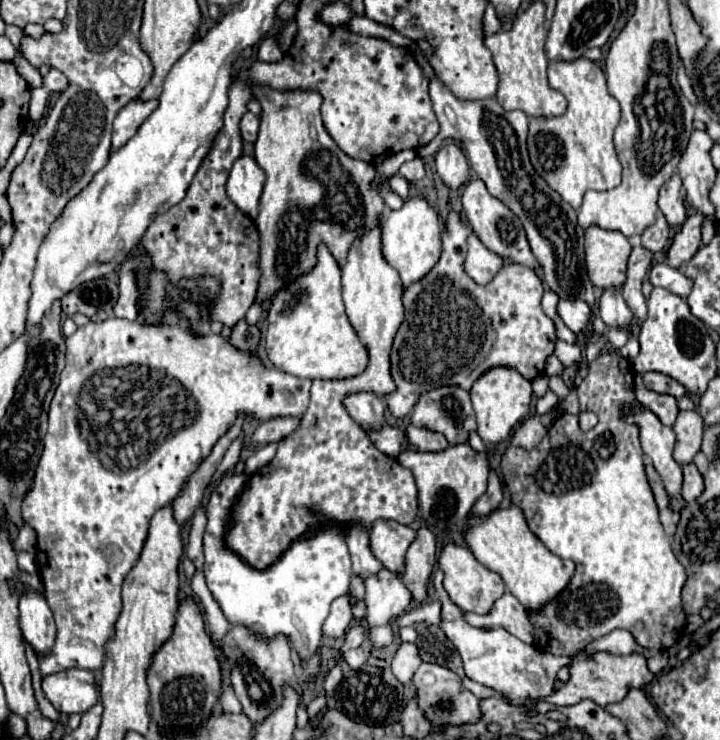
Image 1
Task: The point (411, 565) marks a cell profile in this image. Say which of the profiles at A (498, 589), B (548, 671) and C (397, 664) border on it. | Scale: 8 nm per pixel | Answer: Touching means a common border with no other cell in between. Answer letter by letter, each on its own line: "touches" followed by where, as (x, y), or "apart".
A: touches (436, 557)
B: touches (431, 575)
C: apart

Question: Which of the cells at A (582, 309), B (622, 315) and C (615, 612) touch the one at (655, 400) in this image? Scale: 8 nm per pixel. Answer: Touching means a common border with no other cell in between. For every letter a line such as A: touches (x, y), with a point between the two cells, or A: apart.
A: apart
B: apart
C: touches (633, 386)

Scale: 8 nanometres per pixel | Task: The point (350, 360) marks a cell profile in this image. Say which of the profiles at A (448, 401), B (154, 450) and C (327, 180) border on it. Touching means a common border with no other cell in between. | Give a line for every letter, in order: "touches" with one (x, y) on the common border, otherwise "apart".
A: apart
B: touches (292, 374)
C: touches (309, 268)

